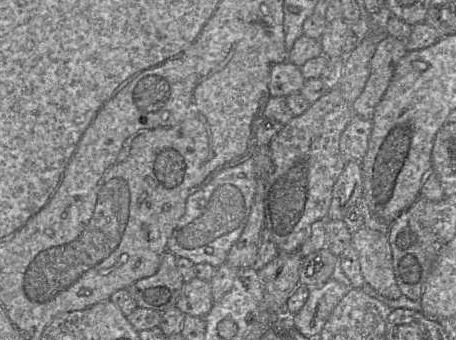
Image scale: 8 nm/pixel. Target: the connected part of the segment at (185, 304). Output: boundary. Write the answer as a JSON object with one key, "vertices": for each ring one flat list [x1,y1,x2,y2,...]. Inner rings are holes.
{"vertices":[[196,277,185,282,175,306,185,315,204,317,213,306,209,282]]}

